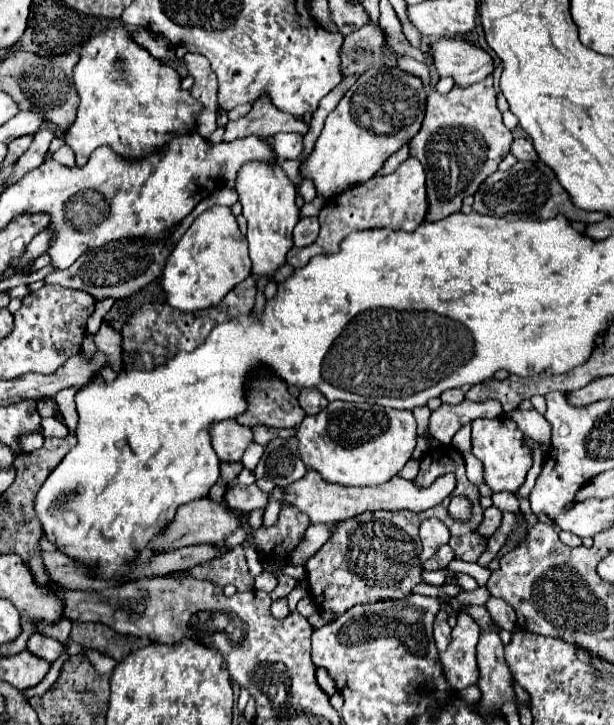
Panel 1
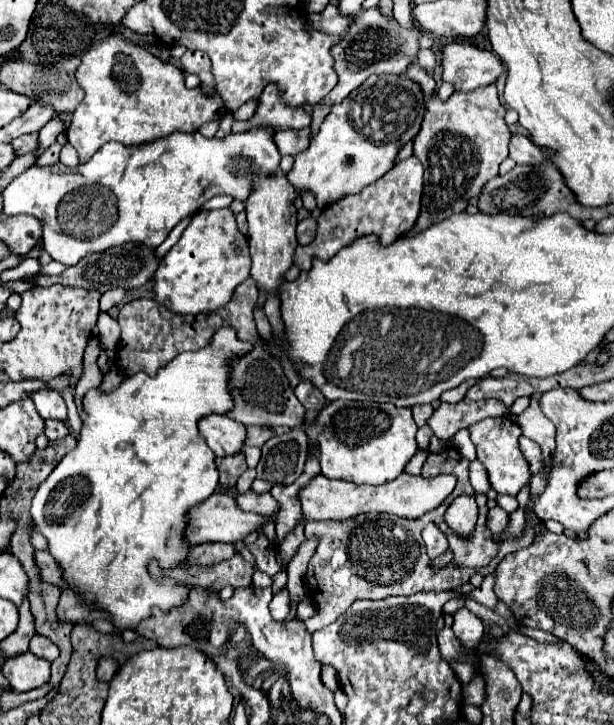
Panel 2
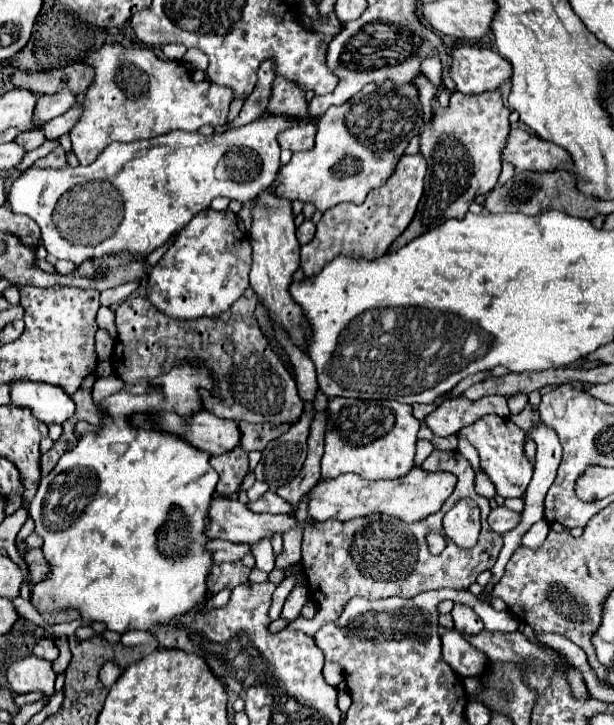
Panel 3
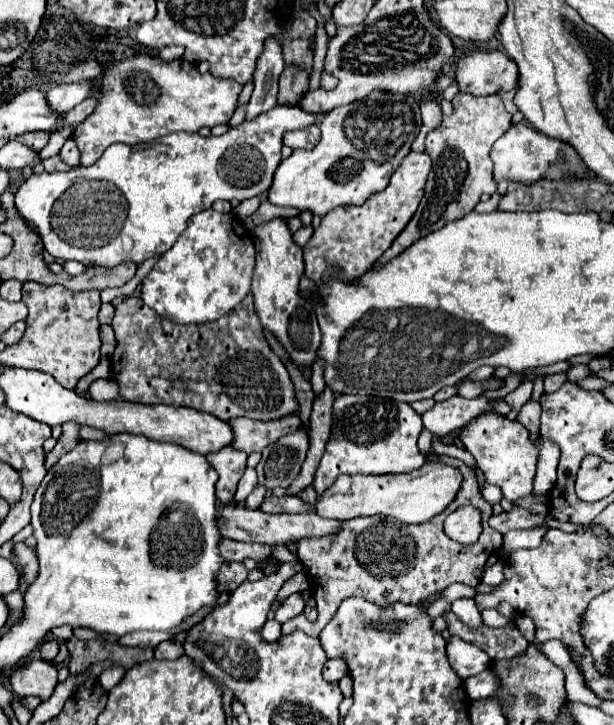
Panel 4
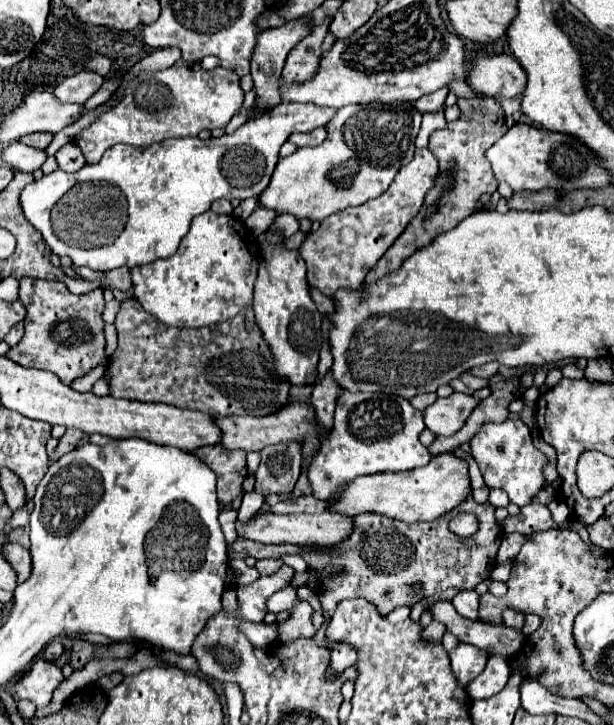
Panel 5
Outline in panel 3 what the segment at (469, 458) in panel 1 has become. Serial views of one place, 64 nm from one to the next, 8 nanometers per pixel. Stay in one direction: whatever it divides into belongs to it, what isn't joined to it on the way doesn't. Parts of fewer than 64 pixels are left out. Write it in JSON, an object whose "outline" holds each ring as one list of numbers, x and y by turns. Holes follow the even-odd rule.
{"outline":[[478,470,478,472,476,472,476,476,474,476,474,490,476,490,476,494,486,496,488,500,494,498,494,494,496,494,494,484,488,480,488,476,484,474,484,470]]}

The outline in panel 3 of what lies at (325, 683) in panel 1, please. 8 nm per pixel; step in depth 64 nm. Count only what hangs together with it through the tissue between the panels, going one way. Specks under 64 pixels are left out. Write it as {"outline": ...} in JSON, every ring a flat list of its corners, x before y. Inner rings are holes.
{"outline":[[326,662,324,664,324,680,330,684,330,686,338,686,340,684,340,678,342,678,342,668,334,662]]}

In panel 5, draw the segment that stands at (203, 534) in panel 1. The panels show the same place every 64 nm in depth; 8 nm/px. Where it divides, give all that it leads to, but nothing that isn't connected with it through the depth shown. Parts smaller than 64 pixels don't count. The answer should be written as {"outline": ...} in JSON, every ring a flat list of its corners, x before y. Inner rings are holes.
{"outline":[[262,510,254,514,250,520,240,522,236,520,236,534,238,538,262,542,262,544,338,544,342,542,352,530,352,518,342,514,270,514],[286,538,286,540,282,540]]}

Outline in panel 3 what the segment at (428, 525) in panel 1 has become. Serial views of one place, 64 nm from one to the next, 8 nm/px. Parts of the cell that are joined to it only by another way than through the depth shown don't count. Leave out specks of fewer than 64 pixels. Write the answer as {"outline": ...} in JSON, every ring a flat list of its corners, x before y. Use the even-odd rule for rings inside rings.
{"outline":[[428,532,426,540,428,540,428,548,432,550,432,554,440,554,446,548,446,538,436,532]]}

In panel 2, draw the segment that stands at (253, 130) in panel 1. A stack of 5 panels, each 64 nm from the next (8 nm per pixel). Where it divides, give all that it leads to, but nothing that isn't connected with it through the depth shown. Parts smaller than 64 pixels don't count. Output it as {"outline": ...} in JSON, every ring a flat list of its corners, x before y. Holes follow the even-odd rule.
{"outline":[[270,84,260,94,258,108,256,108,254,116,250,120,246,120,246,122,234,122,232,124,232,134,252,130,256,126,272,128,272,132,300,130,300,128,310,126,310,114,306,114,304,108,286,106,278,96,278,88,274,84]]}

